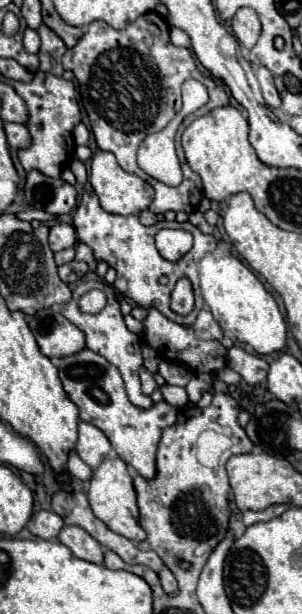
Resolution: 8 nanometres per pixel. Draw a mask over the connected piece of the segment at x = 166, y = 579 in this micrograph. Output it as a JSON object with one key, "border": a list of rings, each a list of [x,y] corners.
{"border":[[[162,567],[162,571],[158,573],[158,577],[160,577],[162,589],[164,589],[164,593],[166,593],[166,595],[170,595],[170,597],[178,595],[178,585],[176,585],[176,579],[174,579],[174,575],[172,575],[166,567]]]}

